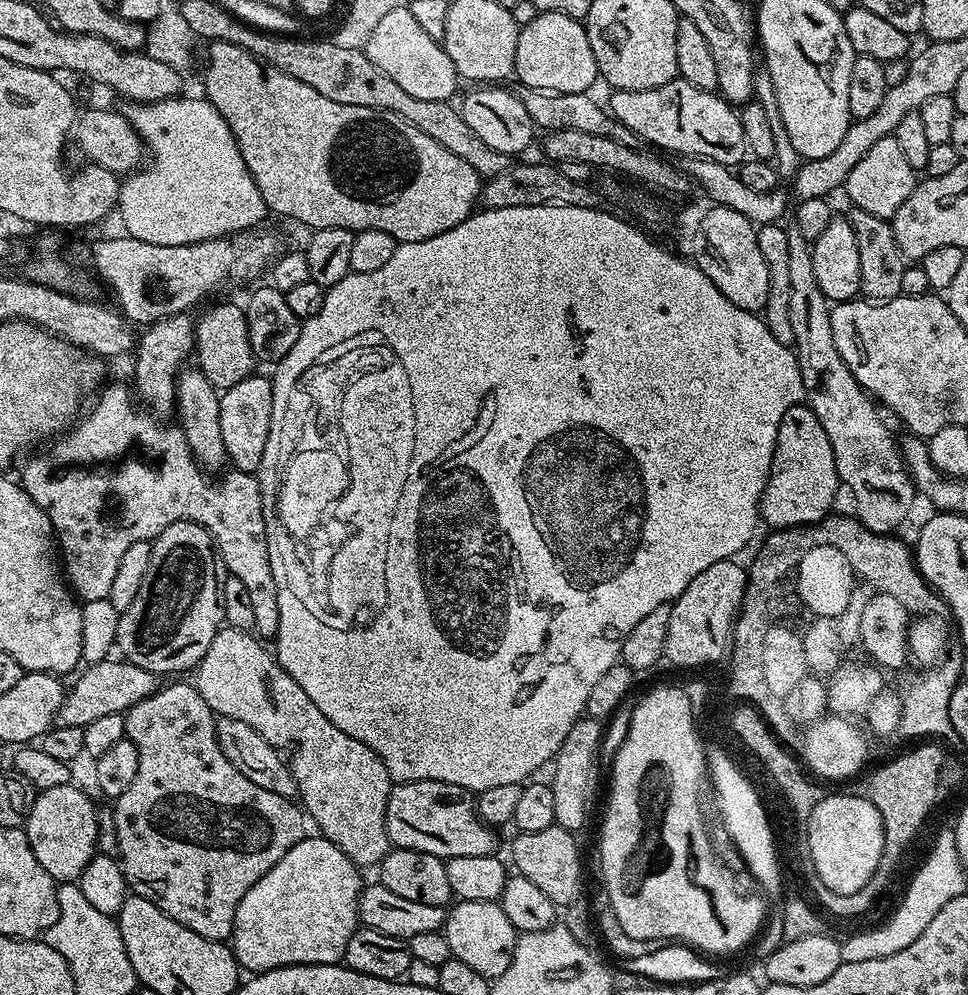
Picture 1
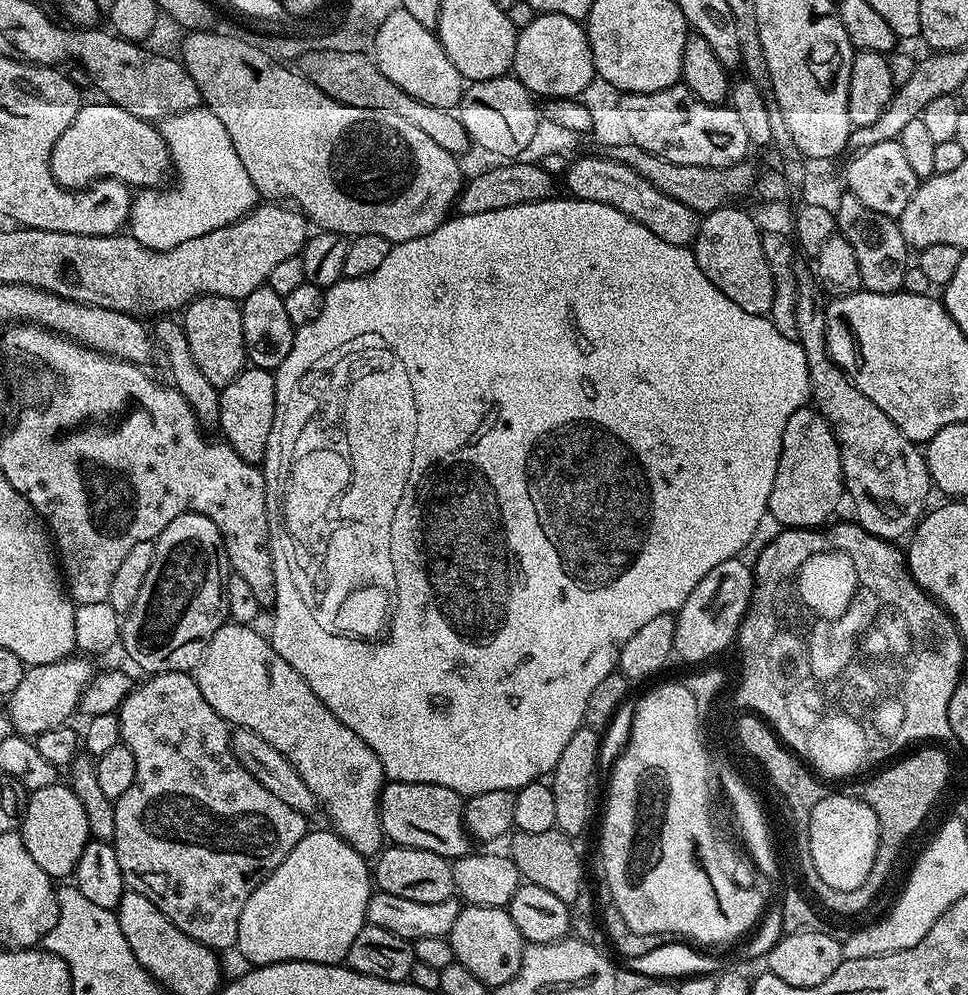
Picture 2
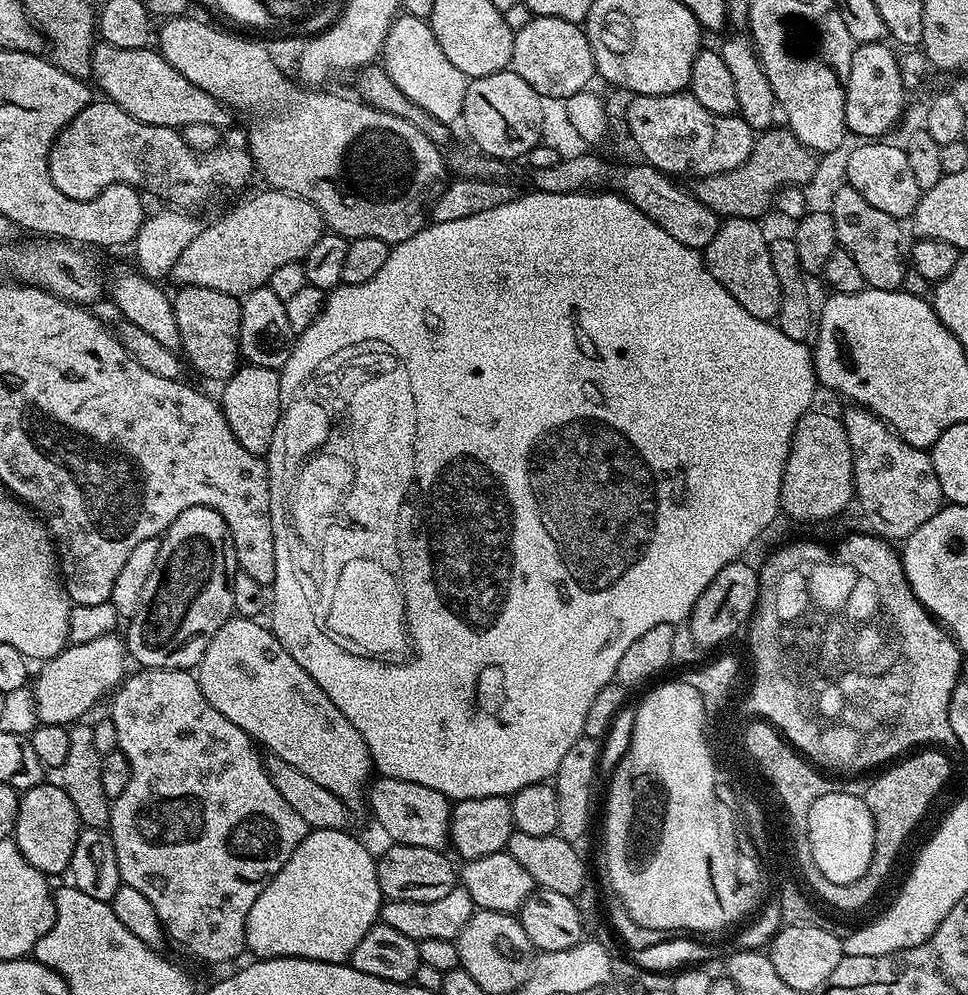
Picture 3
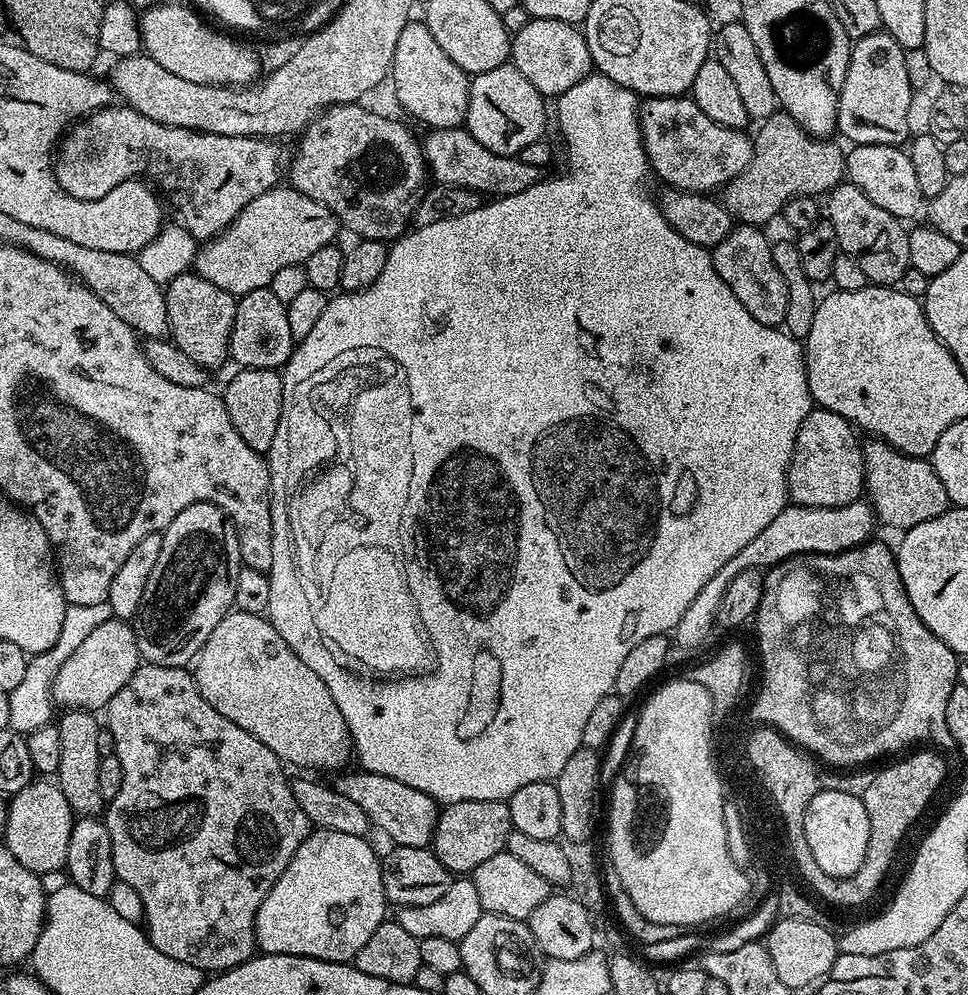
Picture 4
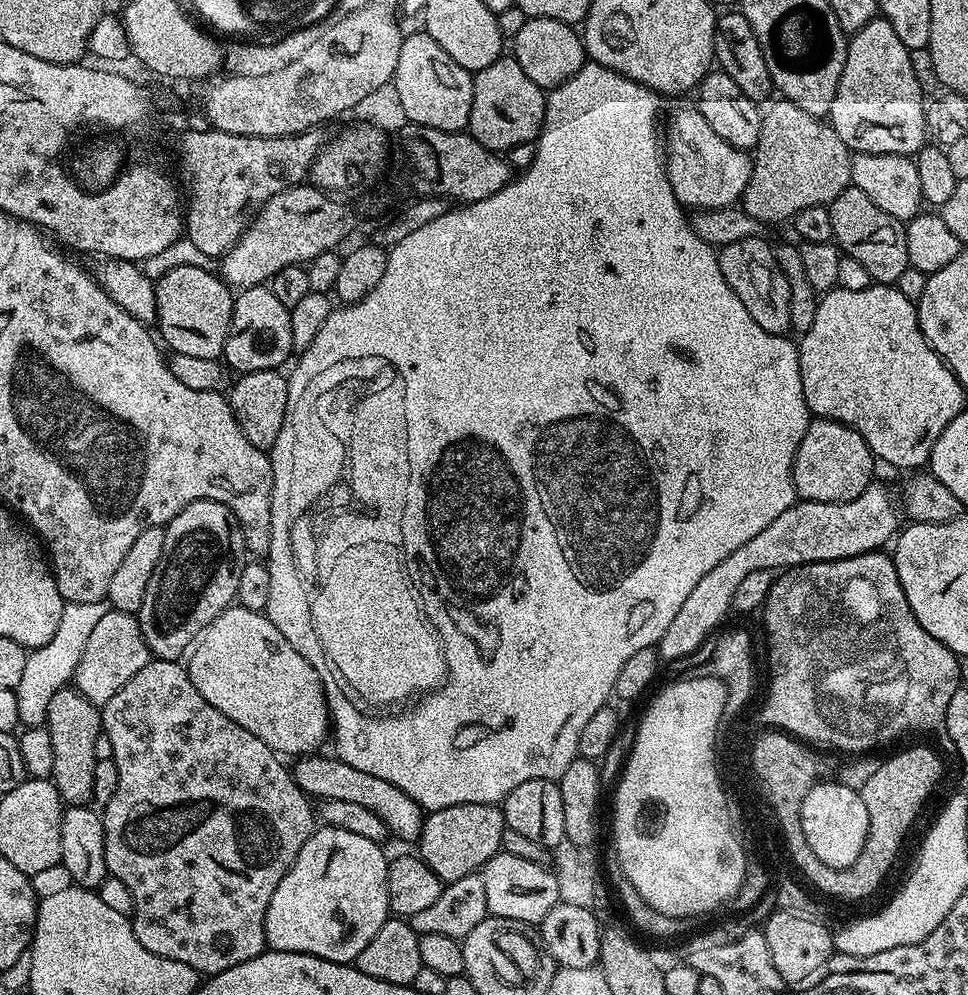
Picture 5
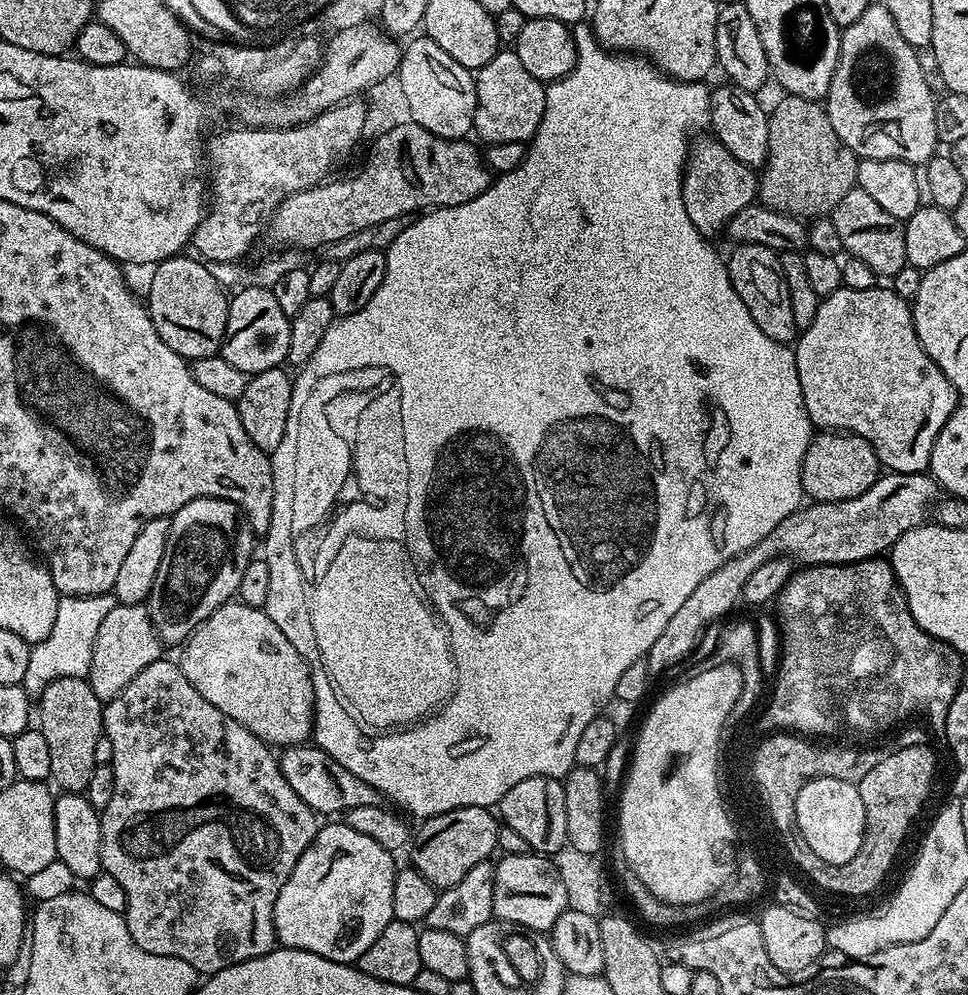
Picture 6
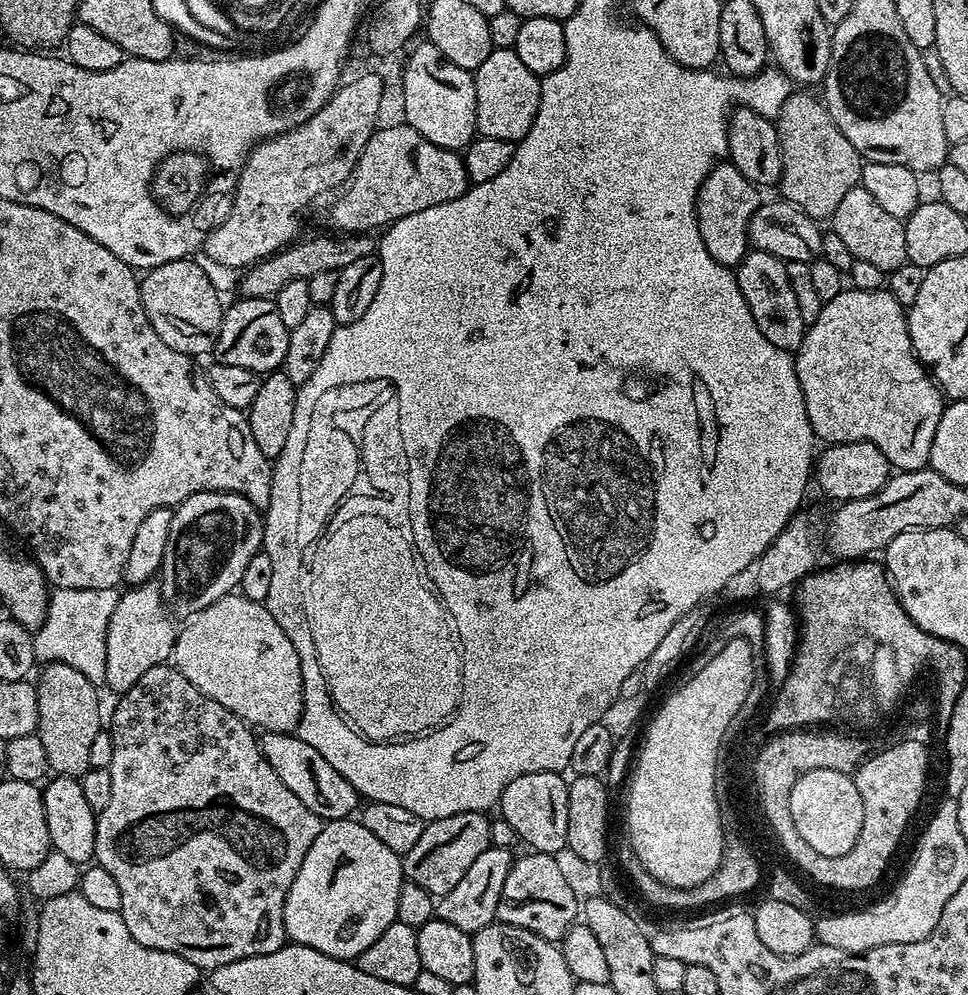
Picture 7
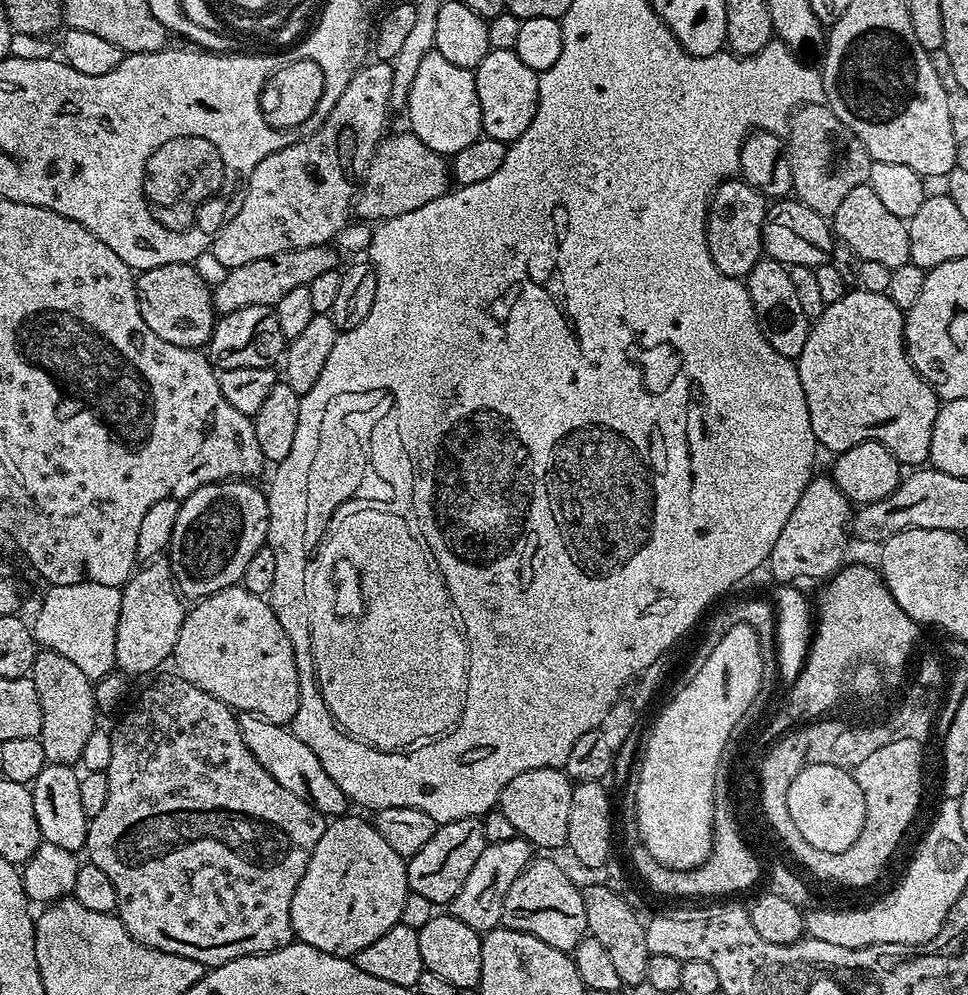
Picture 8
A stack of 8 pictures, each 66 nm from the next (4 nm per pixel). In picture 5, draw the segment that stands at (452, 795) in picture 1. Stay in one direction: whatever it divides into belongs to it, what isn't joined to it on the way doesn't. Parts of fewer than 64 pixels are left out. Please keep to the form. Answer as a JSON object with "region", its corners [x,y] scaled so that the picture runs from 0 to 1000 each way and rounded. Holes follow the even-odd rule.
{"region":[[[319,758],[311,760],[301,769],[302,781],[319,802],[332,804],[348,804],[349,806],[367,806],[370,810],[378,810],[378,814],[386,814],[395,826],[399,826],[402,837],[413,844],[433,845],[434,835],[438,829],[439,813],[428,806],[421,798],[415,798],[403,786],[395,786],[395,782],[386,782],[386,778],[378,778],[374,774],[366,774],[366,770],[357,770],[357,766],[347,763],[346,759]]]}

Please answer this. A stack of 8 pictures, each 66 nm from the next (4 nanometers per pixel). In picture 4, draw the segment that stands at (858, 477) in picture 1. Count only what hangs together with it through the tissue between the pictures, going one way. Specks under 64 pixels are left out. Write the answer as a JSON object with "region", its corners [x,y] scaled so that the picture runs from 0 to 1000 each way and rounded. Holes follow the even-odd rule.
{"region":[[[908,440],[898,443],[892,447],[893,494],[908,526],[910,523],[917,531],[937,533],[948,529],[948,525],[961,525],[961,521],[969,521],[969,517],[979,514],[977,492],[958,461],[932,456]]]}

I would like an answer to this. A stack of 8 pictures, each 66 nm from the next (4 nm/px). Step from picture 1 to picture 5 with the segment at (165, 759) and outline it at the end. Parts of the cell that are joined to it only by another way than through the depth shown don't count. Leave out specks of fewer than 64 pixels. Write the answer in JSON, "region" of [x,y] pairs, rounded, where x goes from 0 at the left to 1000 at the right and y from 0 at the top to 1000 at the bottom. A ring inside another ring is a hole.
{"region":[[[154,662],[153,667],[147,669],[147,673],[143,673],[143,677],[138,677],[138,681],[134,681],[134,685],[130,685],[130,689],[118,697],[118,702],[114,702],[114,706],[105,709],[103,724],[106,728],[105,735],[114,742],[114,750],[118,750],[115,763],[122,770],[122,794],[118,797],[118,802],[114,802],[114,806],[105,812],[110,870],[113,880],[122,882],[122,886],[134,894],[134,924],[143,947],[147,947],[155,959],[167,959],[167,963],[192,967],[192,971],[212,982],[223,981],[229,975],[238,975],[238,971],[246,971],[250,967],[258,967],[258,963],[270,961],[275,955],[273,928],[279,903],[283,903],[287,886],[291,886],[295,874],[300,874],[304,862],[308,862],[308,854],[312,854],[312,850],[329,831],[323,805],[306,789],[306,783],[302,781],[294,765],[279,750],[275,750],[271,742],[262,742],[258,734],[250,734],[246,726],[238,726],[229,714],[221,714],[221,710],[217,710],[217,706],[205,697],[189,666]]]}

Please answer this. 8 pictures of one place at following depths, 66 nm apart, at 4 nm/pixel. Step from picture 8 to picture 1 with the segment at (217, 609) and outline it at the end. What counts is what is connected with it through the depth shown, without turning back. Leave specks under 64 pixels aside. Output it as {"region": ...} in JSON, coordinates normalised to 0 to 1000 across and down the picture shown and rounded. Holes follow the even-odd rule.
{"region":[[[228,630],[201,672],[205,697],[213,702],[213,710],[224,721],[242,722],[262,730],[275,746],[289,753],[306,783],[309,807],[321,827],[323,824],[331,831],[330,839],[345,846],[369,870],[392,869],[403,854],[399,810],[405,797],[405,780],[382,750],[349,734],[320,706],[316,693],[295,677],[284,658],[268,645],[259,634]]]}

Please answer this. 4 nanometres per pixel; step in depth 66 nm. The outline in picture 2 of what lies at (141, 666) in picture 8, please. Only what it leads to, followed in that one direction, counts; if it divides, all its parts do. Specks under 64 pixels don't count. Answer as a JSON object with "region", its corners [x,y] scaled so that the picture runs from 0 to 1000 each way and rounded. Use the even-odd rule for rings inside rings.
{"region":[[[79,662],[62,663],[59,667],[34,667],[26,674],[19,693],[14,693],[10,701],[10,723],[13,733],[20,739],[36,742],[43,738],[43,734],[56,734],[71,727],[75,723],[74,719],[80,719],[85,697],[95,684],[97,670],[91,664],[94,662]]]}

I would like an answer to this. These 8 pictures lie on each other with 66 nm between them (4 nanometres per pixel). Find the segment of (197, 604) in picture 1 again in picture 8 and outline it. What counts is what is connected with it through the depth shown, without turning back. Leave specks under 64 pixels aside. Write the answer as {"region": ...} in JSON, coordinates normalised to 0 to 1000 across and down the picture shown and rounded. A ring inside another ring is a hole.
{"region":[[[252,480],[226,482],[223,486],[214,486],[205,492],[200,492],[194,499],[186,504],[184,525],[180,525],[180,537],[176,541],[176,545],[171,552],[171,562],[178,574],[180,585],[182,586],[182,593],[191,604],[201,605],[204,603],[210,603],[212,599],[227,595],[230,591],[239,591],[247,588],[249,584],[251,584],[252,574],[254,573],[254,568],[258,566],[258,561],[262,561],[262,557],[267,557],[267,553],[274,550],[277,541],[277,499],[272,489],[263,490],[260,486],[263,485],[257,484]]]}

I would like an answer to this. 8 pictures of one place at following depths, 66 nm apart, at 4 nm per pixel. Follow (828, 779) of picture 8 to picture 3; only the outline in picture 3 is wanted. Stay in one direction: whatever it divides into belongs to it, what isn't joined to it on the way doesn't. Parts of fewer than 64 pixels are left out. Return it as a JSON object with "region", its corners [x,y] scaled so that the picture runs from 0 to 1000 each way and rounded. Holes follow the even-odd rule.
{"region":[[[870,794],[849,798],[835,815],[834,837],[839,865],[857,886],[877,888],[895,878],[903,854],[903,822],[892,800],[874,798]]]}

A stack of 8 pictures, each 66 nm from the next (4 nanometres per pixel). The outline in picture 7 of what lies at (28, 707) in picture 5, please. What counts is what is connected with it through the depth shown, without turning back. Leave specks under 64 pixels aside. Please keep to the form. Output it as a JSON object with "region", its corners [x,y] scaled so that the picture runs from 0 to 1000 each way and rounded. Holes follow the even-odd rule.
{"region":[[[120,591],[57,592],[50,601],[48,621],[36,632],[33,641],[38,664],[67,666],[87,677],[97,688],[102,688],[110,671],[110,633],[114,629],[114,617],[118,617],[118,609],[122,609],[123,604],[124,595]]]}

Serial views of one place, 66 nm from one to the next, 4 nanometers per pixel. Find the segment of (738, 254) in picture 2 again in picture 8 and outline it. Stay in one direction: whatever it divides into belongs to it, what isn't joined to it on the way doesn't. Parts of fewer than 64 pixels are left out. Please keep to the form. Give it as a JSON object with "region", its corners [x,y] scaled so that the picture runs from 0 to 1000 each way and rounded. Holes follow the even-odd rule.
{"region":[[[787,259],[773,273],[771,288],[781,321],[789,331],[791,344],[795,344],[795,348],[813,362],[821,363],[829,356],[829,348],[833,348],[837,324],[833,316],[829,316],[829,307],[820,295],[820,283],[816,283],[814,269],[803,261]]]}

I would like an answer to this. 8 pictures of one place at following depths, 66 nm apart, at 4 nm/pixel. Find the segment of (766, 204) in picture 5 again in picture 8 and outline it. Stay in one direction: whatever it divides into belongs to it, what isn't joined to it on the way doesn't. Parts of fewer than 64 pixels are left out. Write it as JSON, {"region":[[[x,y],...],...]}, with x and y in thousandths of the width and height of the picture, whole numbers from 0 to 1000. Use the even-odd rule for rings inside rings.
{"region":[[[854,104],[827,105],[818,114],[812,130],[812,156],[816,175],[818,176],[818,193],[821,200],[829,202],[837,211],[841,211],[852,219],[863,218],[866,207],[882,187],[897,184],[899,167],[903,164],[897,152],[890,147],[888,140],[882,136],[866,118],[855,110]]]}

